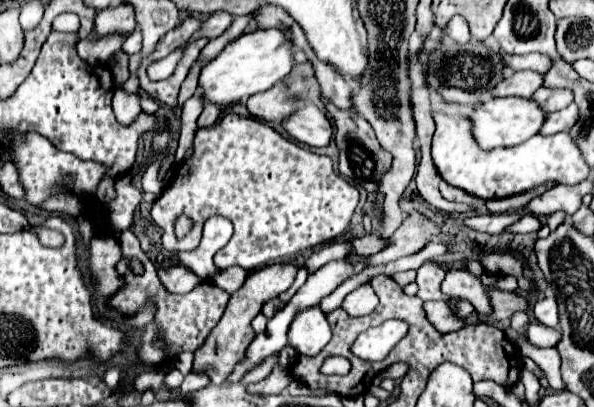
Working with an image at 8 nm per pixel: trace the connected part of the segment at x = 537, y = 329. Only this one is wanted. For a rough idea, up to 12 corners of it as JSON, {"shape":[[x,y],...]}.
{"shape":[[531,320],[527,338],[535,346],[555,346],[561,330]]}

